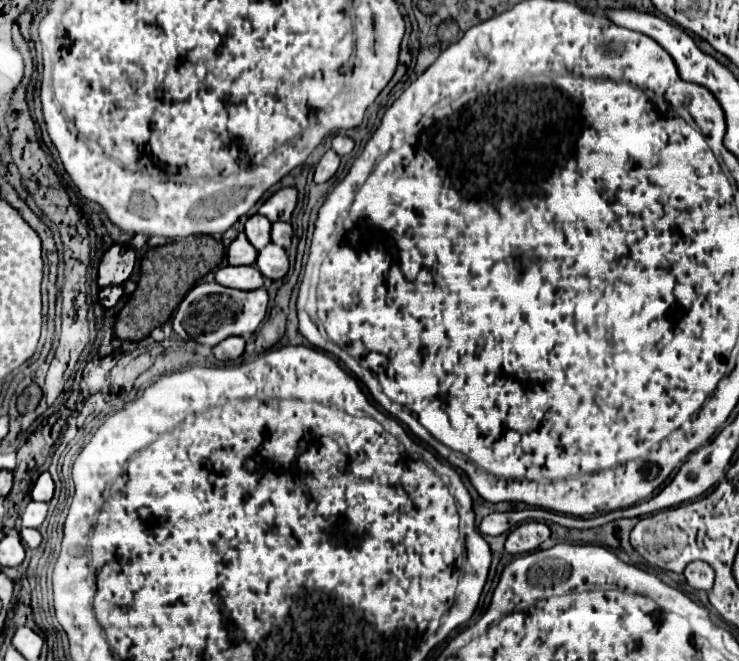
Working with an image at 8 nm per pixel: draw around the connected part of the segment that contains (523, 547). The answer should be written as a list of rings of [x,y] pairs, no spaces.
[[[524,522],[508,534],[506,552],[526,554],[526,552],[536,550],[548,538],[550,538],[550,528],[544,522]]]

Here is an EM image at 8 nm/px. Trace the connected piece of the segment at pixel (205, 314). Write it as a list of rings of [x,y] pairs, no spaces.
[[[214,280],[200,282],[180,302],[178,310],[172,316],[172,326],[174,326],[174,332],[184,340],[190,338],[200,344],[216,346],[228,336],[242,336],[242,338],[252,336],[260,326],[260,322],[266,318],[266,308],[268,308],[266,288],[234,290]]]

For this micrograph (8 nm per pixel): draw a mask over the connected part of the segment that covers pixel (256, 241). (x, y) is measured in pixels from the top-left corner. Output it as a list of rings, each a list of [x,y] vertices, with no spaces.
[[[252,214],[248,220],[246,220],[246,236],[248,240],[252,242],[252,246],[256,250],[262,250],[268,242],[270,242],[270,220],[262,214]]]

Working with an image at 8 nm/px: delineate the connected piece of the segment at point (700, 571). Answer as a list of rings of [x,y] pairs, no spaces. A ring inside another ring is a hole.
[[[690,562],[686,568],[684,568],[684,576],[686,576],[686,582],[696,588],[696,590],[710,590],[712,584],[714,584],[714,570],[706,564],[706,562]]]

